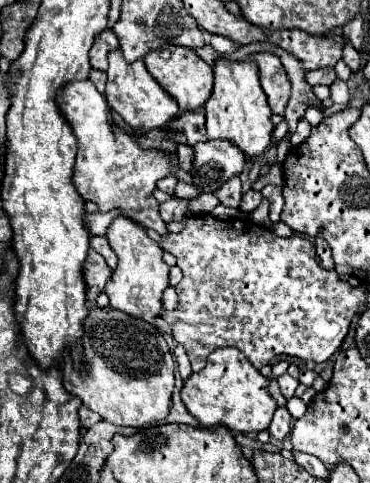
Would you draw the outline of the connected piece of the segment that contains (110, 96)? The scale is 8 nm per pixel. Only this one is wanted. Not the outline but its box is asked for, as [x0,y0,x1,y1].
[105,49,179,133]

